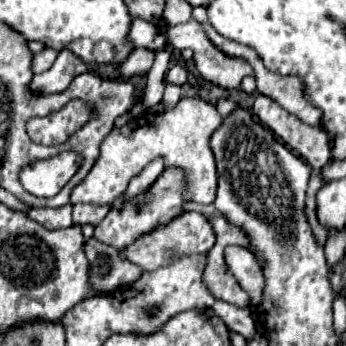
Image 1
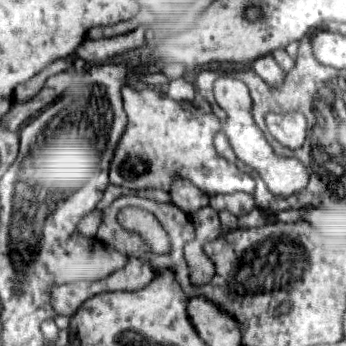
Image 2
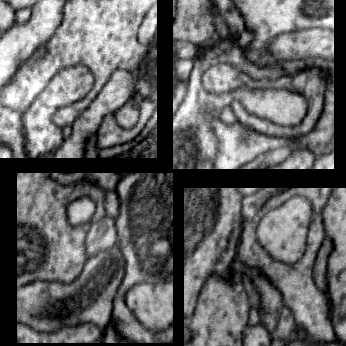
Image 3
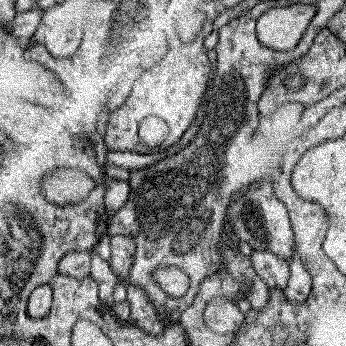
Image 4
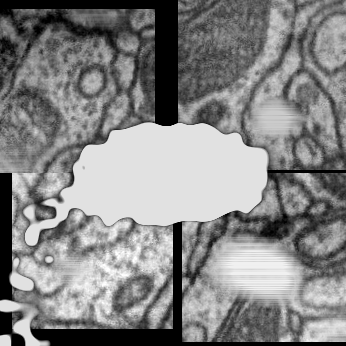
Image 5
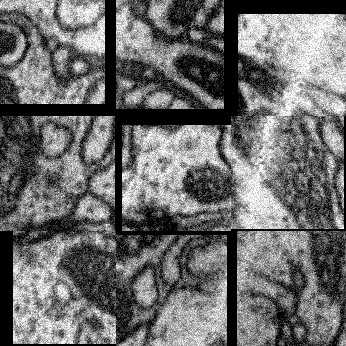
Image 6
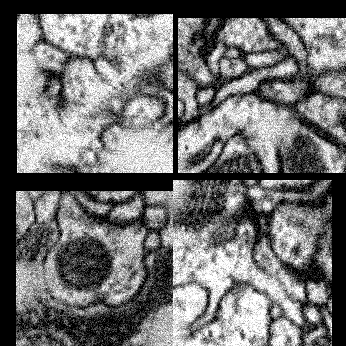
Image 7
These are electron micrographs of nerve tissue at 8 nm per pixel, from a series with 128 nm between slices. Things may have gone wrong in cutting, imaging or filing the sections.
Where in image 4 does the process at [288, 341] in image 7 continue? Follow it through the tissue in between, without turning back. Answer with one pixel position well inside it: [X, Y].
[275, 271]

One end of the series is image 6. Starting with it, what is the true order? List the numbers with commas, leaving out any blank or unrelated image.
6, 2, 1, 7, 3, 5, 4

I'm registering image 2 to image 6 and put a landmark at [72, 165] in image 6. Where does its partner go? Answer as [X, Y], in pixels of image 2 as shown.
[271, 157]

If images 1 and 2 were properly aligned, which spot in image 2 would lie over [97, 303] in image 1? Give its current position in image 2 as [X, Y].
[209, 295]

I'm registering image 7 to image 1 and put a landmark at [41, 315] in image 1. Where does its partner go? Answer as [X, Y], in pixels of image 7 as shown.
[113, 322]

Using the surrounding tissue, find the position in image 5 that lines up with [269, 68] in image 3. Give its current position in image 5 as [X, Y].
[325, 252]

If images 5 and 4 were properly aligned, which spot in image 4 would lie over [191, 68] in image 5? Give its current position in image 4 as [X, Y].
[155, 199]

